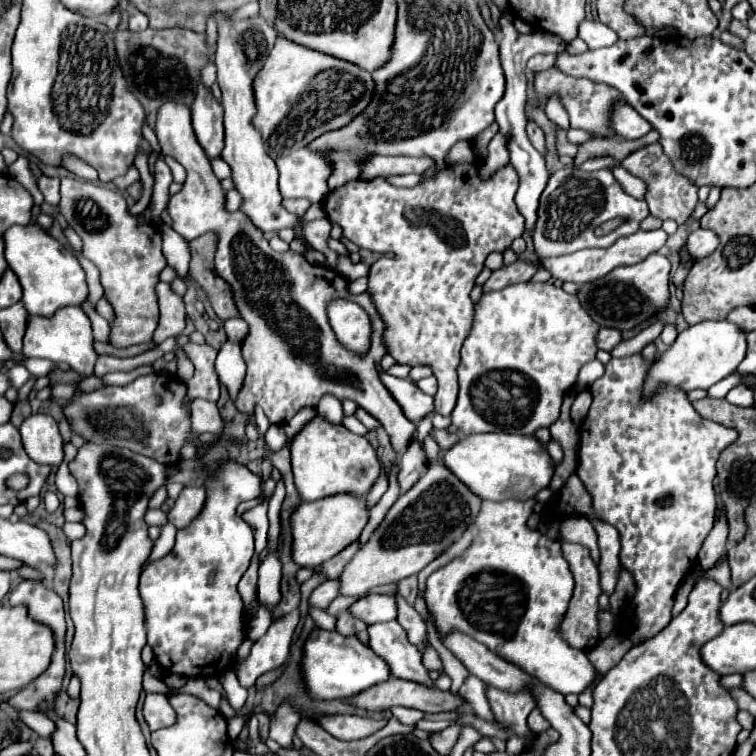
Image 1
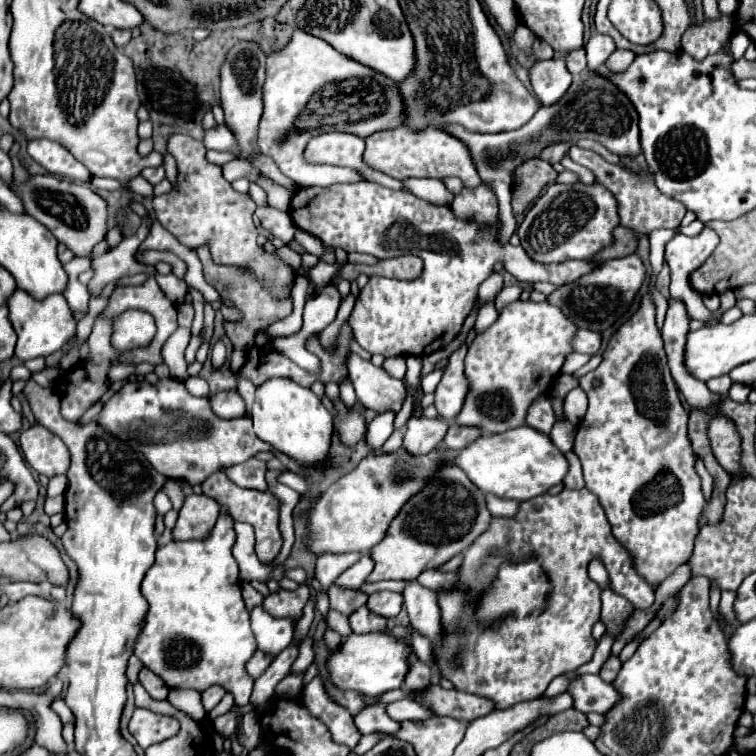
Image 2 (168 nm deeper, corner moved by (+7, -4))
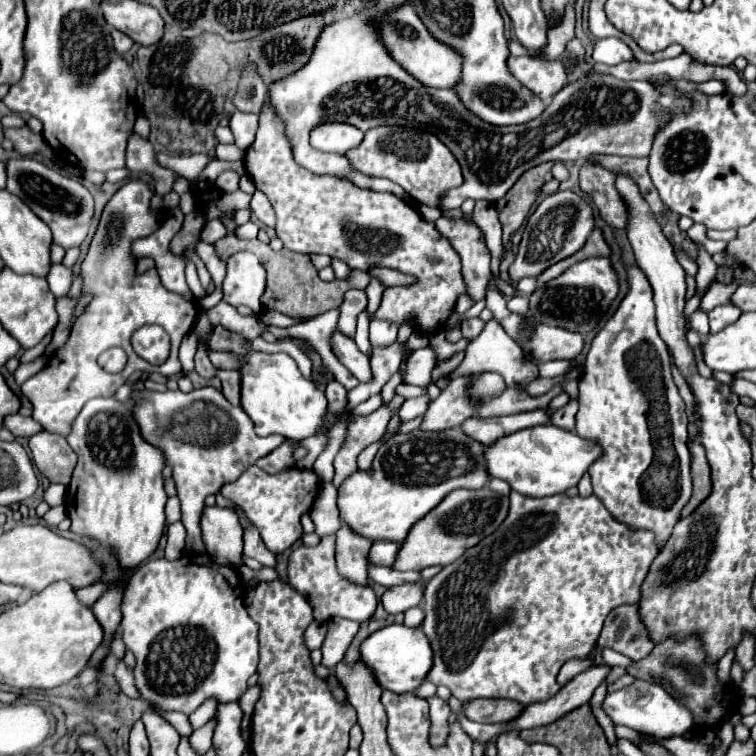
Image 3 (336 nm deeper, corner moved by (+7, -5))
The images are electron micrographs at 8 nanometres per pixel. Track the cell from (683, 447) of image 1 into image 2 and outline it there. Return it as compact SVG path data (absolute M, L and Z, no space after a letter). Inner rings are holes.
M645 294L641 298L641 304L639 304L639 310L623 324L617 328L617 332L609 338L609 344L603 352L603 360L601 364L585 374L583 378L579 378L579 388L587 390L587 396L589 396L589 410L585 414L585 418L581 420L579 428L577 428L577 436L575 436L575 446L573 446L573 452L579 456L581 464L583 464L583 474L585 474L585 486L599 496L599 502L613 526L613 536L633 554L635 558L635 568L641 572L641 576L645 576L645 580L653 586L657 586L659 582L663 582L677 566L685 564L693 552L693 540L695 536L699 534L699 514L705 506L705 498L703 498L703 492L701 492L701 478L697 476L695 472L695 454L693 454L693 448L691 448L691 442L687 438L687 412L685 408L681 406L681 398L679 398L679 390L671 378L671 372L669 372L669 366L667 366L667 354L663 350L663 340L661 340L661 332L655 324L655 304L651 300L649 294ZM593 378L599 378L601 380L601 386L599 388L593 388L591 382Z

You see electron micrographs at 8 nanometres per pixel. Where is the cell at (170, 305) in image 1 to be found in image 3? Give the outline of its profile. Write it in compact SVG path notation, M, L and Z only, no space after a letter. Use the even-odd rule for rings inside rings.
M129 181L105 205L99 229L91 241L85 261L81 263L83 291L91 293L93 299L85 315L75 321L69 341L51 355L43 371L39 371L35 377L27 379L21 385L21 393L33 405L33 419L49 433L59 433L65 437L73 419L79 415L89 399L113 397L117 387L121 387L135 371L157 371L167 377L181 373L177 349L181 339L191 331L199 307L177 293L169 293L161 285L157 273L135 275L135 259L129 253L133 239L151 235L163 223L149 211L151 197L153 191L143 181ZM141 325L161 325L169 333L171 353L163 365L151 365L147 361L141 361L141 357L131 349L129 337ZM111 347L121 347L129 357L125 369L115 375L103 371L97 365L97 357Z

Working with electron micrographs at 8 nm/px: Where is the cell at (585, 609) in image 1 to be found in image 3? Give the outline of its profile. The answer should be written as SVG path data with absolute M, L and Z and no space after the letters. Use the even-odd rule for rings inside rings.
M511 491L509 513L507 513L507 519L499 525L499 529L495 533L487 535L475 547L467 549L455 563L443 567L441 573L437 573L431 581L427 581L425 621L423 621L421 629L427 635L431 649L433 649L433 667L425 679L435 685L449 687L449 691L461 703L465 703L469 699L477 699L477 697L495 697L495 699L512 699L521 705L529 705L533 701L545 701L545 699L553 697L559 691L555 677L557 677L561 665L565 665L571 659L589 659L591 651L597 647L601 625L603 625L607 613L623 603L639 605L643 577L647 577L647 569L655 557L657 557L657 547L653 543L653 533L631 531L627 525L615 521L611 517L611 513L605 509L605 505L595 495L567 497L561 493L561 495L543 497L543 499L533 499L533 497L521 497L519 493ZM609 603L611 603L611 607L609 607ZM473 641L481 641L479 647L475 647L475 651L473 651Z

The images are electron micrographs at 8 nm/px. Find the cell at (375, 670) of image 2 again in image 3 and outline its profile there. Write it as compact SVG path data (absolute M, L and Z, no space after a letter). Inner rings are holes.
M393 623L371 633L361 643L361 663L369 665L379 687L389 689L393 693L409 693L419 687L419 683L431 669L433 651L421 629L411 629L411 627Z

